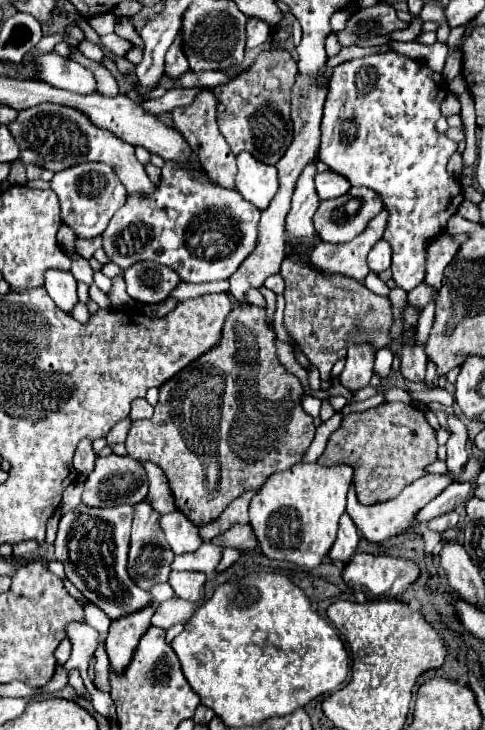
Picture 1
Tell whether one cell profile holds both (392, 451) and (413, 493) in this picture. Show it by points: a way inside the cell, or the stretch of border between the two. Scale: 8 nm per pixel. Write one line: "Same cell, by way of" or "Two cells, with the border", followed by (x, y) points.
Two cells, with the border (353, 485), (356, 498), (363, 505), (386, 502), (398, 496), (408, 484), (426, 477), (426, 468), (437, 459)

